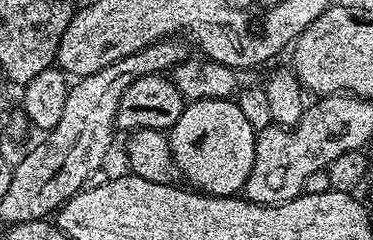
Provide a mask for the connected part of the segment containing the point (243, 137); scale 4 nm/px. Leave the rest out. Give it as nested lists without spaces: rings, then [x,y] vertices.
[[[234,98],[188,102],[181,117],[177,117],[177,125],[169,132],[175,170],[204,195],[238,196],[253,169],[256,134],[257,129],[249,125]]]

